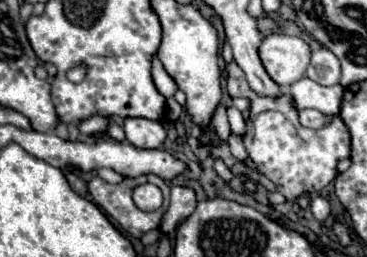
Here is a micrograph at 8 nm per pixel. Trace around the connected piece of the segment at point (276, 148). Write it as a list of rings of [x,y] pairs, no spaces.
[[[266,111],[254,119],[252,141],[250,133],[242,141],[258,171],[266,175],[288,201],[296,201],[300,195],[306,193],[320,193],[336,179],[338,161],[350,155],[350,133],[340,117],[332,117],[328,125],[316,131],[300,131],[298,125],[290,123],[288,115]]]

